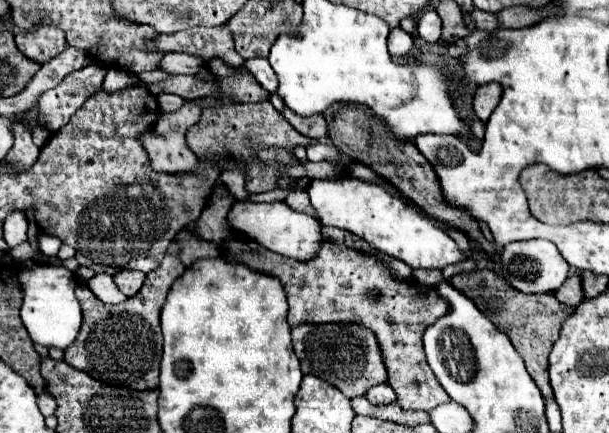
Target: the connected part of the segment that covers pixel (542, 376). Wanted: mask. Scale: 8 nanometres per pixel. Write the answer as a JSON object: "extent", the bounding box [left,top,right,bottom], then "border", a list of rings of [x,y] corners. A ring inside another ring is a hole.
{"extent":[449,270,573,396],"border":[[[491,270],[455,274],[453,278],[449,278],[449,284],[455,290],[459,290],[461,294],[465,294],[469,300],[473,300],[475,306],[479,310],[483,310],[483,314],[489,320],[493,320],[495,328],[499,328],[501,332],[505,332],[509,336],[511,344],[515,346],[515,350],[527,364],[527,372],[533,376],[533,380],[539,386],[539,390],[543,392],[543,396],[551,396],[553,392],[549,386],[547,358],[549,358],[551,346],[555,344],[555,340],[561,332],[563,322],[567,320],[567,316],[573,314],[573,308],[565,306],[561,302],[557,308],[557,300],[553,294],[523,294],[523,292],[511,288],[503,276],[497,276]]]}

